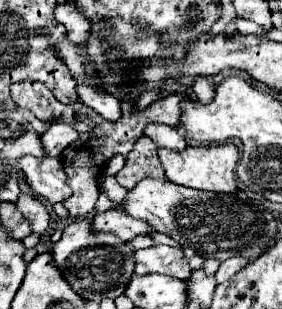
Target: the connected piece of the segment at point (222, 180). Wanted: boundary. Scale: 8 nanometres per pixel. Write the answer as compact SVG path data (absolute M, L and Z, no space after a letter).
M232 143L210 145L210 147L188 145L184 151L158 149L158 157L160 157L160 163L166 171L166 177L172 183L186 185L192 189L202 189L202 191L214 191L214 193L234 193L236 191L234 167L238 161L238 149Z

